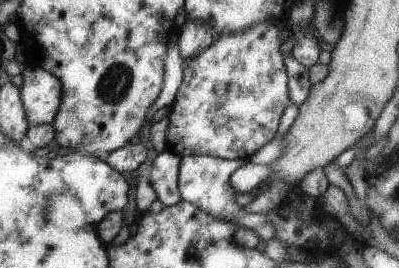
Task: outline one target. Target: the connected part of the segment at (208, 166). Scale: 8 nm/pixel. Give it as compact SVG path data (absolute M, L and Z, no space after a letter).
M197 154L181 155L178 163L178 192L181 200L191 202L208 214L231 220L236 227L243 226L252 229L261 239L267 240L274 237L276 231L266 211L257 211L252 214L241 211L241 208L237 207L233 201L235 191L228 185L228 175L247 161L246 159L226 160Z

